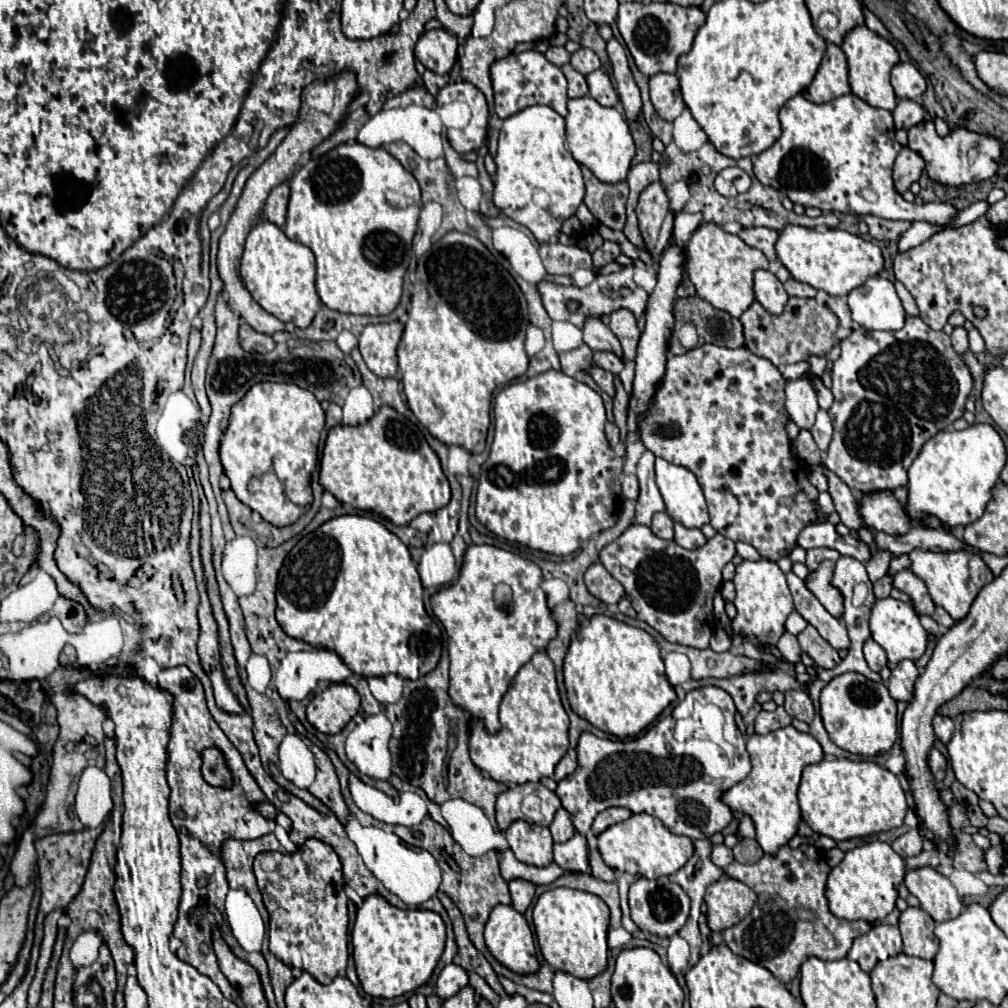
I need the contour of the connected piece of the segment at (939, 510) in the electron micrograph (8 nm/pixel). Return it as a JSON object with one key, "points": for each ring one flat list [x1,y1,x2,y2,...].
{"points":[[974,423,964,431,946,429,924,443,922,451,908,469,908,501,904,511,910,521,920,523,924,517,936,517,944,527,958,529,982,517,990,501,990,489,1006,461,1006,449,990,425]]}

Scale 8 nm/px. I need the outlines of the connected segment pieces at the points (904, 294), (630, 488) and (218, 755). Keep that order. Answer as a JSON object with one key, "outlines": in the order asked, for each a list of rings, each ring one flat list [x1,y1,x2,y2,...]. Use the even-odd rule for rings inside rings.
{"outlines":[[[896,281,894,285,896,285,896,291,898,291,898,297,902,299,902,305,904,305,906,315,918,315,918,307,916,307,914,297,912,297,912,295,906,291,906,287,904,287,900,281]],[[624,475,622,477,622,495,626,499,636,499,638,497,638,481,636,481,636,475]],[[208,747,202,751,202,777,212,787,230,789,234,785,234,777,226,765,226,757,218,747]]]}

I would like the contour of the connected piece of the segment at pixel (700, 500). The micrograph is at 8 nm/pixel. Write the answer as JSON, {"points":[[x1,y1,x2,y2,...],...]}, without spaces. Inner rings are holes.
{"points":[[656,457,656,485,672,521,684,527,702,527,710,521,702,487,692,471]]}

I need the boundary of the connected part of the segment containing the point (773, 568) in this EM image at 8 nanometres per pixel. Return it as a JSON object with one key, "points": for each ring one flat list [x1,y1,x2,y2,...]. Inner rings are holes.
{"points":[[744,559,736,567,734,587,736,587,734,605,738,609,738,615,732,621,734,633,742,631,748,637,748,641,752,641,754,645,760,645,760,643,776,645,778,637,784,633,786,617,794,611,792,595,786,585,784,571,774,561,768,561,768,559,758,559,758,561]]}

